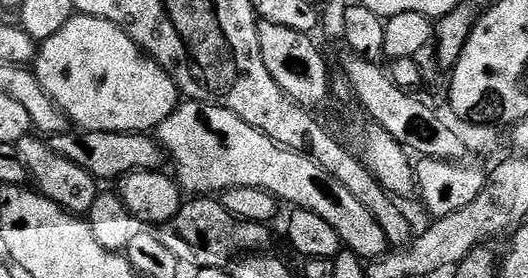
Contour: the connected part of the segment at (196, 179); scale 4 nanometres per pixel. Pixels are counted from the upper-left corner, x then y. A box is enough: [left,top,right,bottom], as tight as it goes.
[155,101,387,260]

